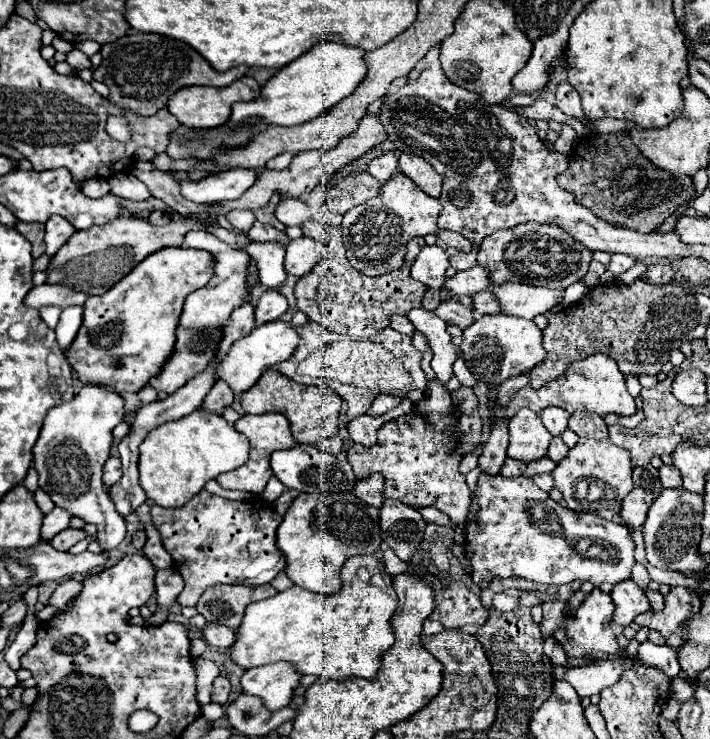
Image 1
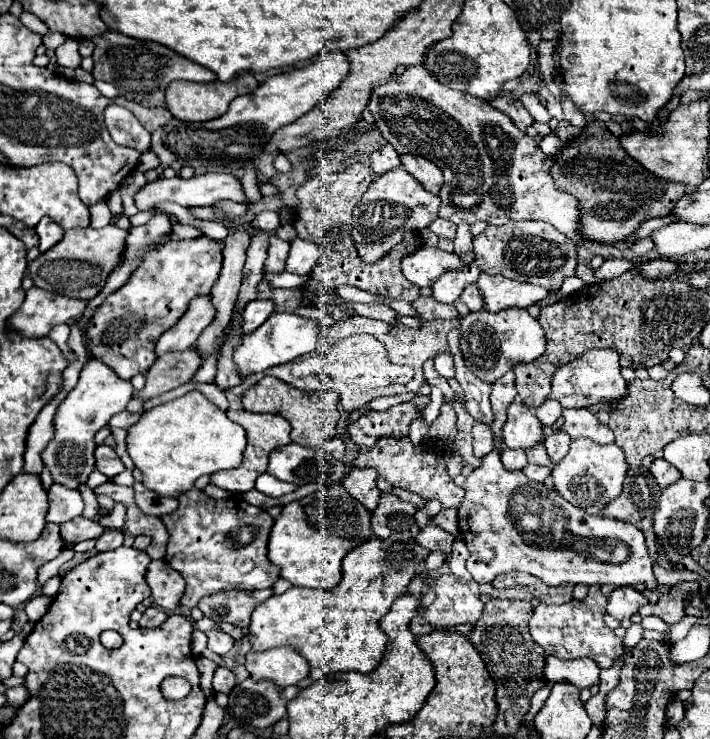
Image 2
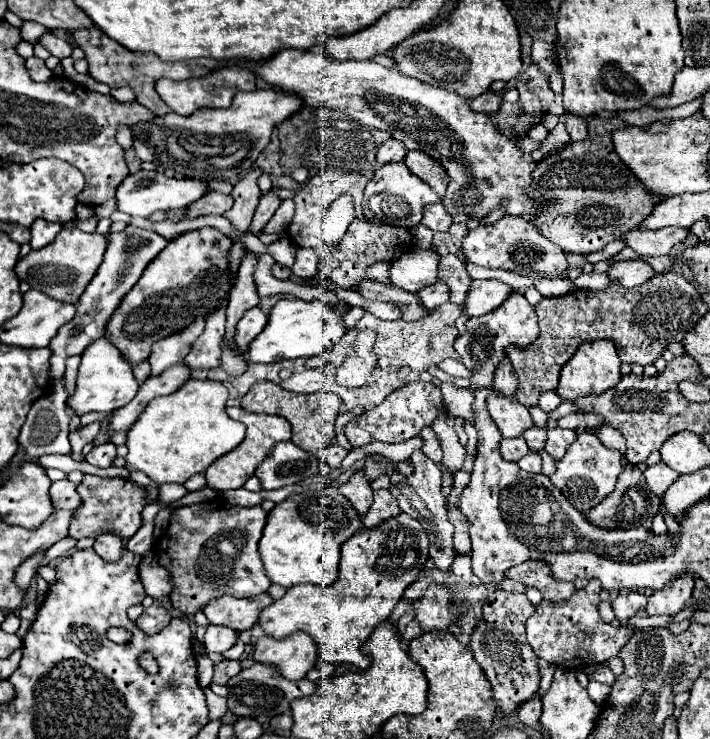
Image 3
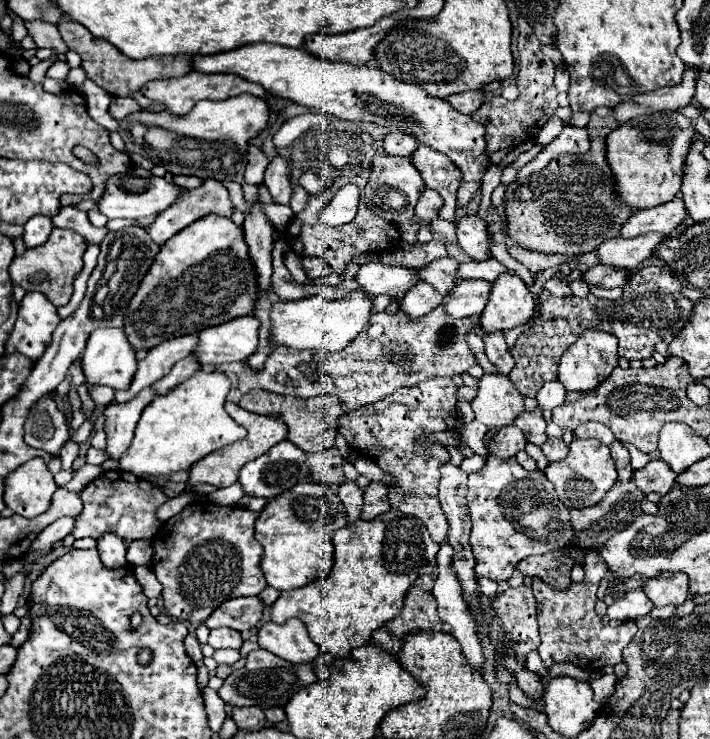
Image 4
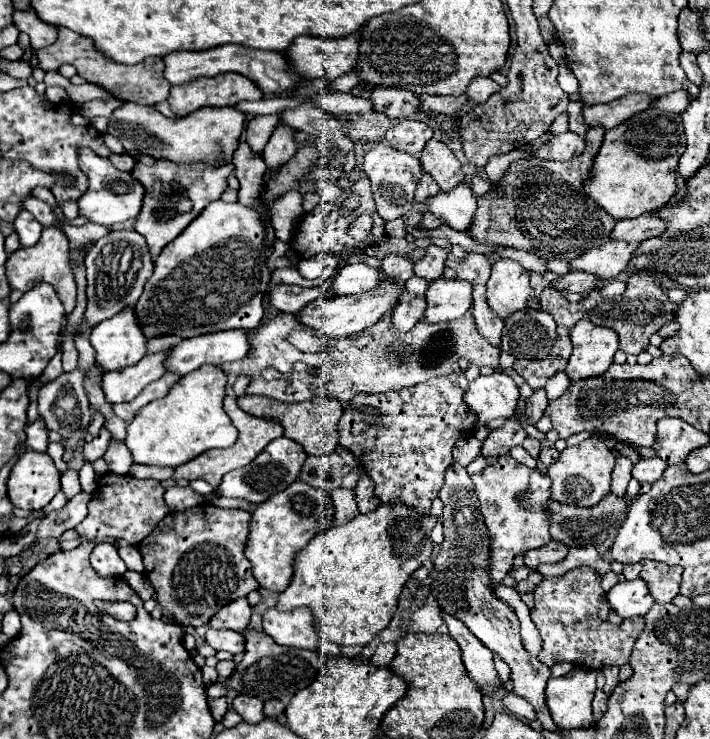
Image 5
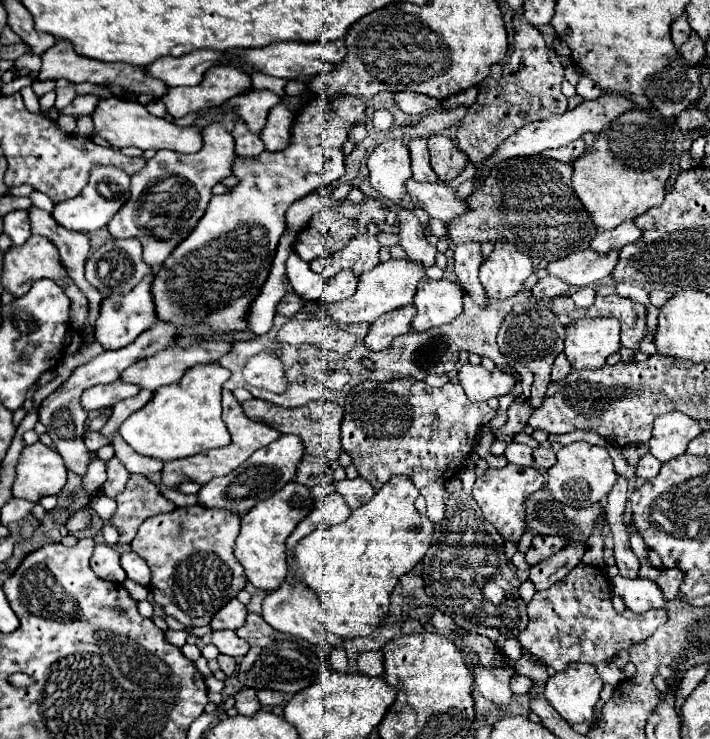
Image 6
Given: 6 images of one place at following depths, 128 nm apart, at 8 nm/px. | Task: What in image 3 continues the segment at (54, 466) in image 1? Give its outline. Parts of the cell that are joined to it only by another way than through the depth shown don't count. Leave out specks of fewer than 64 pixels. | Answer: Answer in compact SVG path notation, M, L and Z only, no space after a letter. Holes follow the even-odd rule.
M100 338L96 340L96 344L90 344L84 354L82 354L82 364L78 370L78 386L74 396L68 398L70 408L76 410L76 414L84 414L84 412L102 412L102 414L110 414L112 410L126 406L138 392L138 382L134 378L132 366L124 360L124 356L120 356L120 350L108 340L108 338ZM102 534L94 542L94 550L102 560L116 562L116 560L120 560L120 556L124 552L124 542L116 534Z

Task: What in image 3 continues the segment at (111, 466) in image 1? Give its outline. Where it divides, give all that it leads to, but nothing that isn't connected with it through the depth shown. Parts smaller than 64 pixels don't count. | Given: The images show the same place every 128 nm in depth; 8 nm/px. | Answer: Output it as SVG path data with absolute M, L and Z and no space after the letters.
M112 442L102 444L102 446L94 446L88 454L86 454L86 462L98 468L108 468L112 464L116 456L116 446Z

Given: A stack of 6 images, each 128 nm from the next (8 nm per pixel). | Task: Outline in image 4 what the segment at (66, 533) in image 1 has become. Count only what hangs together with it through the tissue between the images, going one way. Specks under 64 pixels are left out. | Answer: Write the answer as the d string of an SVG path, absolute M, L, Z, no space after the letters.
M110 470L92 480L82 492L80 498L84 502L84 510L76 520L72 530L74 538L100 538L106 532L120 536L122 540L144 540L152 538L160 528L160 520L156 518L156 510L160 504L166 502L166 494L158 484L142 480L130 472Z

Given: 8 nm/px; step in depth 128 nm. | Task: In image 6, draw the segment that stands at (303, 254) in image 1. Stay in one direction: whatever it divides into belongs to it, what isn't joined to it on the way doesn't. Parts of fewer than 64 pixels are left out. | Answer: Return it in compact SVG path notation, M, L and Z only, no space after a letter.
M364 232L360 236L354 236L350 240L350 244L346 248L342 248L340 252L316 258L314 262L310 262L310 266L312 266L312 270L322 274L324 278L334 276L342 270L362 274L366 270L372 270L380 262L378 250L380 250L380 246L378 246L376 238L368 232Z

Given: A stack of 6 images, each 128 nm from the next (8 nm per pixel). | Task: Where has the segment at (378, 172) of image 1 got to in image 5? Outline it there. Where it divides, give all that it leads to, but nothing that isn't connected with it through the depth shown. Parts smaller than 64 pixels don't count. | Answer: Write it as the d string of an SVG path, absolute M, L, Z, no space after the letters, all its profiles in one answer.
M400 120L386 132L386 140L390 146L404 150L416 158L432 136L434 130L424 120Z

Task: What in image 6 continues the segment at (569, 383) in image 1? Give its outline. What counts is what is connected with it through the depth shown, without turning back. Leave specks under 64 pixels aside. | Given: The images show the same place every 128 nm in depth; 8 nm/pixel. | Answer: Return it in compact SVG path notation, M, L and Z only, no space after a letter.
M582 318L576 324L570 324L566 328L566 340L564 340L564 354L568 356L572 368L602 368L606 358L620 350L620 322L612 318Z

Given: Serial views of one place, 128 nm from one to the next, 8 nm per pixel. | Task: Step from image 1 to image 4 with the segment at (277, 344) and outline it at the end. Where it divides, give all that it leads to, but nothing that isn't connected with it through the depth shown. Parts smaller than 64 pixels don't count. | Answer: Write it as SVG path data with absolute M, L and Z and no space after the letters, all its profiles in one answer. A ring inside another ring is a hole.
M352 290L340 300L326 300L322 296L310 296L296 302L278 302L274 304L270 318L272 330L270 340L274 344L284 344L294 350L322 350L322 352L338 352L346 348L366 326L370 326L372 316L372 296L360 290ZM264 348L264 350L254 352L254 354L248 358L248 366L250 366L252 370L260 370L262 364L264 364L264 360L266 360L266 356L268 356L270 352L272 352L272 348Z

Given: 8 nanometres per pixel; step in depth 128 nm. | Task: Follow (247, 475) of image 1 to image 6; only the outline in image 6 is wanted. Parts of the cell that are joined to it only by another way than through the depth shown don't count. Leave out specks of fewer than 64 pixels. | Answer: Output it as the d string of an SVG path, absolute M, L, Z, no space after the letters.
M228 390L222 392L222 420L226 422L228 432L232 436L230 444L224 446L224 448L218 448L218 450L206 450L202 454L194 454L190 458L180 458L180 460L166 462L164 468L162 468L162 472L160 472L164 486L174 488L174 486L184 484L184 482L206 484L208 480L212 480L216 476L226 476L228 472L232 472L234 468L238 468L244 460L248 460L258 448L264 448L266 444L270 444L276 438L280 438L280 432L274 430L272 426L262 424L262 422L252 422L250 418L246 418L246 414L242 412L242 406L238 404L238 400Z

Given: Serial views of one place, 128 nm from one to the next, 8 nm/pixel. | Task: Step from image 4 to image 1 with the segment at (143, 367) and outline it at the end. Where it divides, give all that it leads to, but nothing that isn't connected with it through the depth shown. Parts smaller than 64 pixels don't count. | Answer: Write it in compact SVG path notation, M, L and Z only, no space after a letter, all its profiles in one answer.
M204 230L188 232L184 242L186 242L188 248L200 248L200 250L210 252L214 256L214 260L216 260L216 270L214 270L214 276L210 278L210 282L204 288L188 294L182 316L180 316L180 322L178 322L178 328L216 330L216 328L220 328L220 326L224 326L228 322L232 310L238 304L242 304L242 300L244 300L244 294L246 294L244 292L246 290L246 266L248 266L250 256L240 252L240 250L230 248L226 242L222 242L220 238L216 238L210 232L204 232Z

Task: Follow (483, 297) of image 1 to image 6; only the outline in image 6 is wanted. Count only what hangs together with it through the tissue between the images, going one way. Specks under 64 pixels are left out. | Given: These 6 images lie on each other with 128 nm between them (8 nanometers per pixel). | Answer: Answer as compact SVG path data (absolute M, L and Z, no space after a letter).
M398 208L396 214L398 214L398 228L400 228L398 238L400 238L402 250L408 254L410 260L420 262L426 268L432 266L436 260L436 248L430 246L426 240L422 240L424 238L424 226L416 218L414 208L412 210Z

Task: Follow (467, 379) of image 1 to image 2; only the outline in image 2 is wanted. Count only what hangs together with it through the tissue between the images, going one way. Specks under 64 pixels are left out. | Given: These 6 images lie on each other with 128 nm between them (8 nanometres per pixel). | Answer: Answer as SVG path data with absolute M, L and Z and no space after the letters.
M458 330L448 334L448 344L450 344L450 352L454 356L454 366L456 366L456 380L462 384L464 394L466 394L466 410L468 414L480 422L486 424L488 428L492 428L492 408L490 408L490 384L482 382L478 376L474 376L462 360L460 348L458 348Z

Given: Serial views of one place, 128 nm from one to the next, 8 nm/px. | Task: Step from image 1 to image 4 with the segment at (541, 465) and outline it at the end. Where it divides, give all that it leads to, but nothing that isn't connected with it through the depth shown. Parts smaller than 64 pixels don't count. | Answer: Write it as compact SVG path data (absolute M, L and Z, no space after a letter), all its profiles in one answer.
M536 408L536 410L526 410L522 412L520 416L516 416L516 422L512 422L514 426L518 426L524 434L526 434L526 440L536 444L536 446L542 446L548 436L546 436L546 422L542 418L542 410Z

